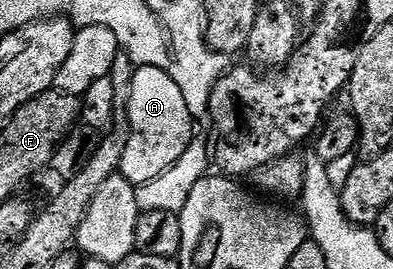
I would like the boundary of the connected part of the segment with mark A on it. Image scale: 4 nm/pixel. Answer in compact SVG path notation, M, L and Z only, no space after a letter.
M158 66L137 67L128 101L128 142L119 173L138 188L160 178L194 141L193 122L194 115L186 105L182 90L168 73Z

